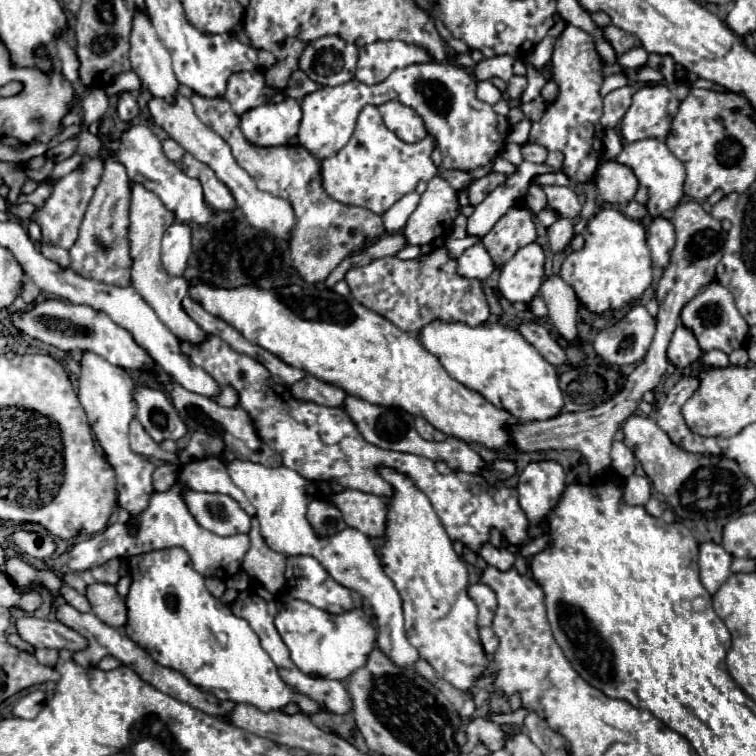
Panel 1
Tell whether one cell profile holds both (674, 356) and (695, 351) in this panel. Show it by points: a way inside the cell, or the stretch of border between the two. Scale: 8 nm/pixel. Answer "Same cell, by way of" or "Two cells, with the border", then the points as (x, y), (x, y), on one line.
Same cell, by way of (682, 346)

